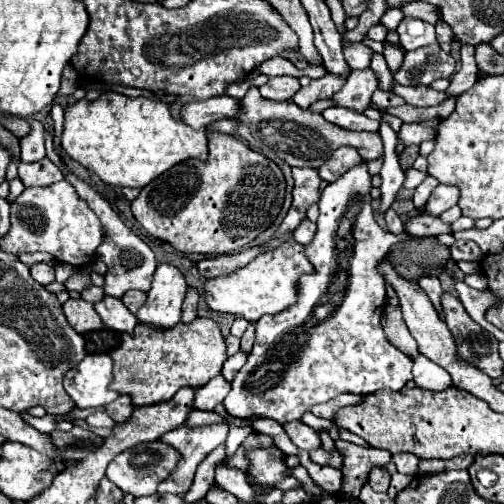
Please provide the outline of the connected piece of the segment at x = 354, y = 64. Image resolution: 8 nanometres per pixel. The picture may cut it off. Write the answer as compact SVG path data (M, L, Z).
M343 43L343 53L351 69L367 69L373 55L373 51L363 43Z

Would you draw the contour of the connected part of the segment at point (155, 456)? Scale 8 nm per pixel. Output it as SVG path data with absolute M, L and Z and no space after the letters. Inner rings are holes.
M155 441L155 443L141 443L135 445L123 453L119 453L107 467L107 479L115 483L121 491L131 493L133 497L143 497L143 495L153 495L157 491L157 485L175 469L179 463L181 455L171 447L169 443Z

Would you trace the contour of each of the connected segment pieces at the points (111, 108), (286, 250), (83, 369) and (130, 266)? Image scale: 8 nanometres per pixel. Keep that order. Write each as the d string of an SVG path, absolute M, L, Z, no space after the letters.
M103 93L97 101L77 101L65 107L63 149L83 167L99 175L101 181L117 187L145 187L155 177L187 159L207 159L207 131L235 133L237 123L221 119L201 129L191 129L175 119L169 105L159 99L125 97Z
M291 239L271 253L257 255L251 263L247 263L247 267L241 267L231 275L207 279L205 303L211 311L229 313L247 321L257 321L267 313L279 313L293 305L297 301L297 281L305 273L313 273L313 265L305 257L303 245Z
M87 355L77 367L69 369L63 387L73 399L77 409L97 409L105 407L119 393L107 389L113 379L113 361L109 355Z
M63 173L63 177L75 187L77 195L97 213L97 217L101 219L101 225L107 233L107 239L103 241L103 247L97 249L97 255L101 261L107 263L107 275L105 275L105 293L111 297L123 297L129 289L139 289L139 291L149 291L151 289L151 281L153 281L153 273L157 267L155 255L149 249L149 245L139 239L129 227L123 225L123 221L119 219L119 215L111 209L111 205L97 193L93 191L85 181L81 181L79 177L75 177L73 173Z

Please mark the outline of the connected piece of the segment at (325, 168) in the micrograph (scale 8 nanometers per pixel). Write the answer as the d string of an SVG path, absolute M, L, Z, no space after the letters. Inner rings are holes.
M339 147L321 167L319 167L319 175L323 181L331 183L333 179L339 179L339 175L347 173L351 167L355 167L361 159L361 155L353 149L353 147Z

